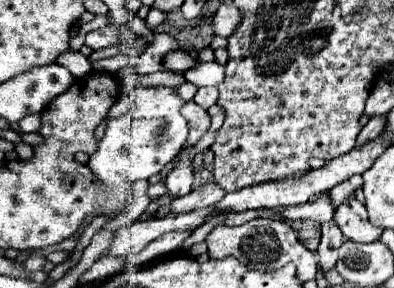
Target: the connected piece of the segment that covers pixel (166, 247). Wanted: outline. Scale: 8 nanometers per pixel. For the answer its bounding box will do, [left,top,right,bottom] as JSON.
[127,232,189,266]

